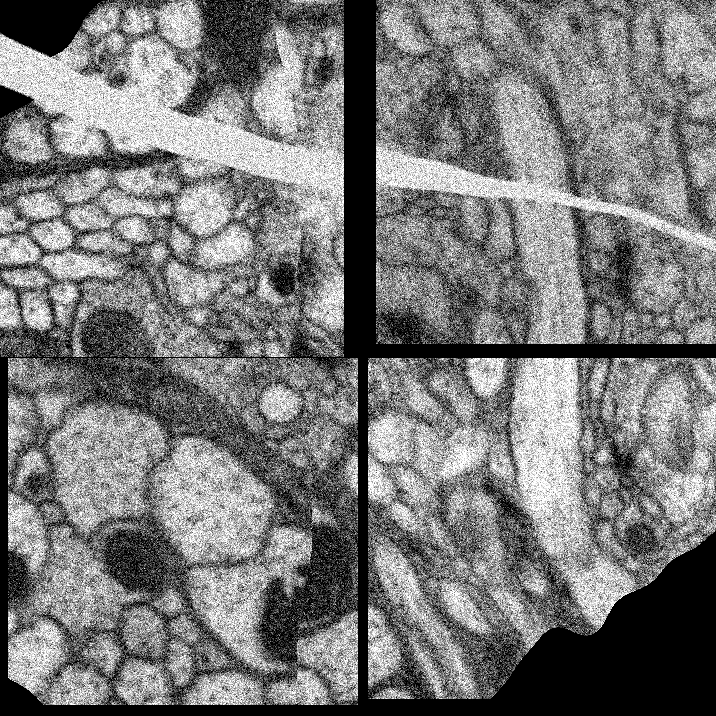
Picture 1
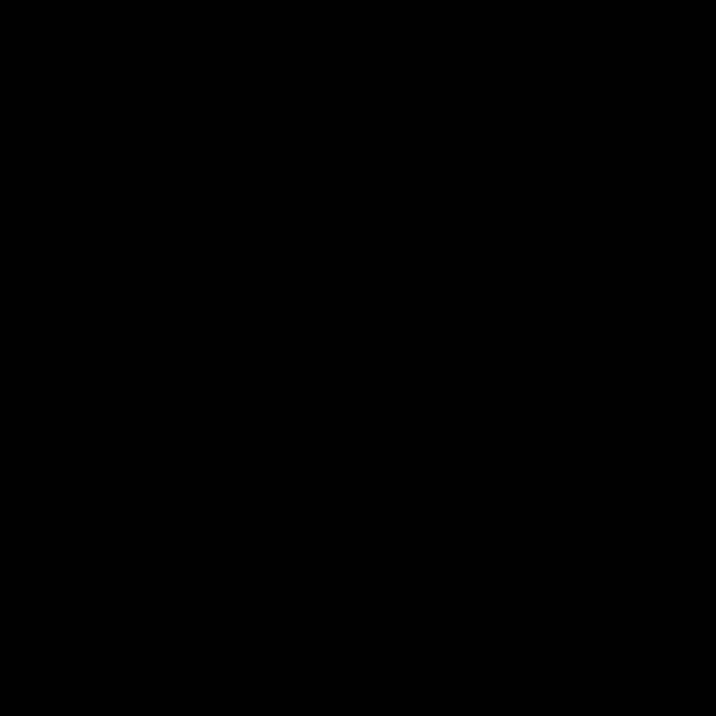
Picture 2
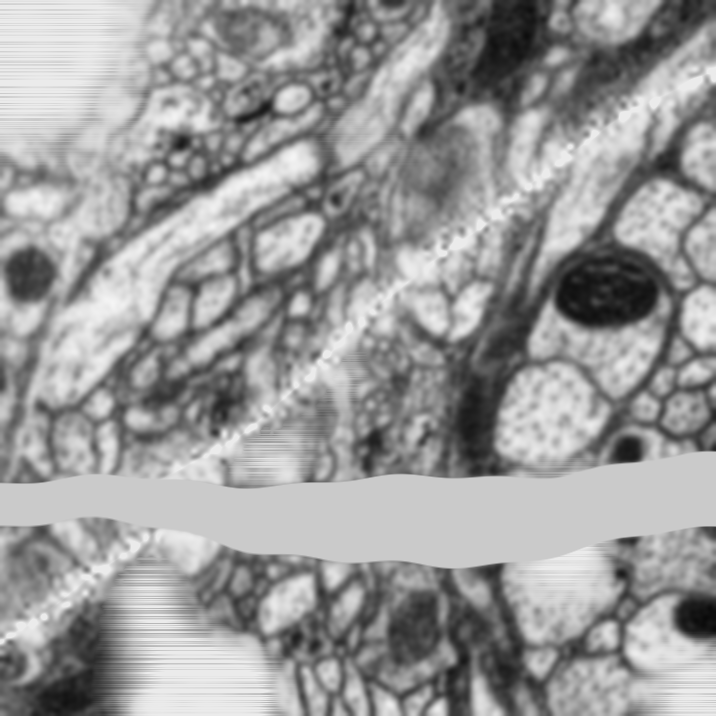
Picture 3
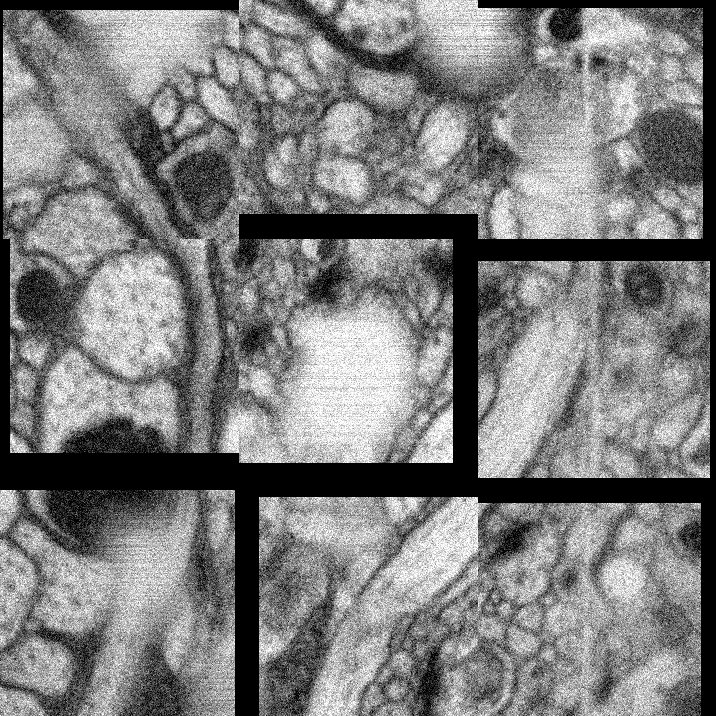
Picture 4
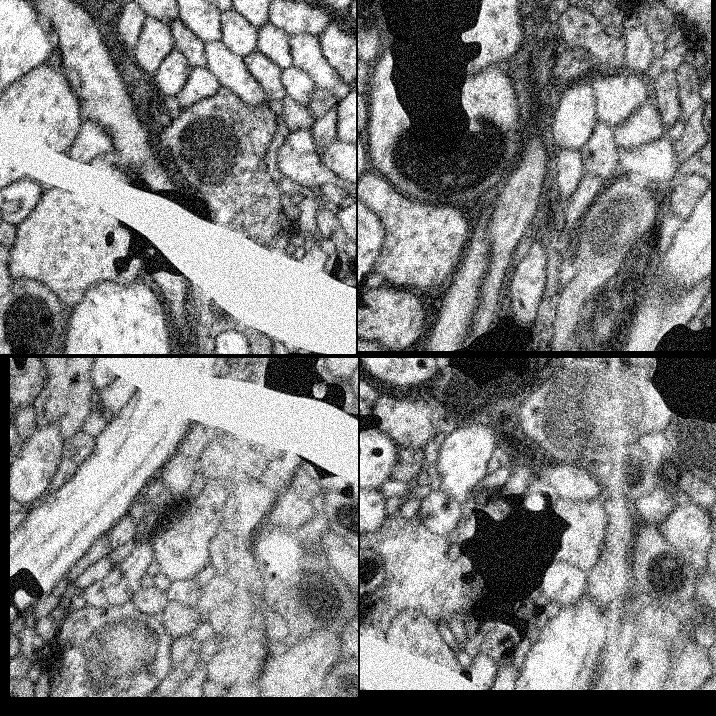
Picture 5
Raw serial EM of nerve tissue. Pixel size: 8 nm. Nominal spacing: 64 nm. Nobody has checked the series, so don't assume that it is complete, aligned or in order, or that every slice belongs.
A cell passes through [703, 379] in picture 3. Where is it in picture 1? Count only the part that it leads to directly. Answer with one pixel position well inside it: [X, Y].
[180, 662]

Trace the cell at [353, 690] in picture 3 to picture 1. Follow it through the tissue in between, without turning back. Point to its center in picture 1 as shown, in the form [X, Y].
[108, 240]

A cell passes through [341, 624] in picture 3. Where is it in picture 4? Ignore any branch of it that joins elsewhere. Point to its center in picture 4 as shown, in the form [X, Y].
[279, 166]

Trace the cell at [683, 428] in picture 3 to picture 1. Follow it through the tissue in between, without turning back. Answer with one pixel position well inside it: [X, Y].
[145, 632]

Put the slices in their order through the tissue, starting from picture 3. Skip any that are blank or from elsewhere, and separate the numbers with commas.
3, 4, 5, 1

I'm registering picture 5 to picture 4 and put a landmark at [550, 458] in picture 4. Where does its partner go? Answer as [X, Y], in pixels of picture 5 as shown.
[199, 434]

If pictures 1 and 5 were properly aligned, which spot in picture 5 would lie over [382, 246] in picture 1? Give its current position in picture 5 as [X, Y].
[397, 635]

